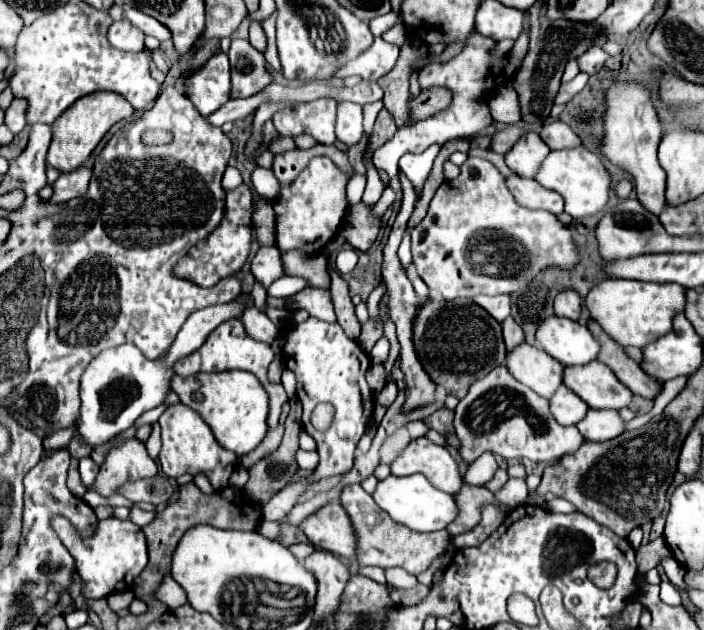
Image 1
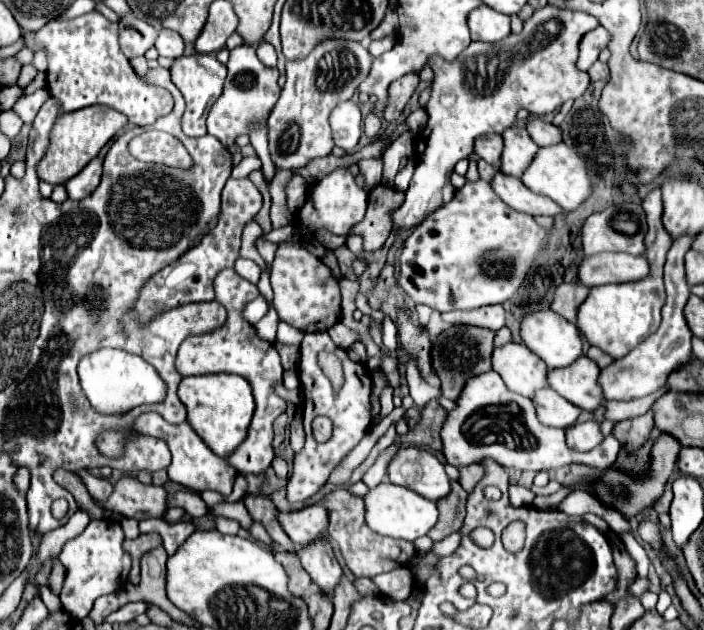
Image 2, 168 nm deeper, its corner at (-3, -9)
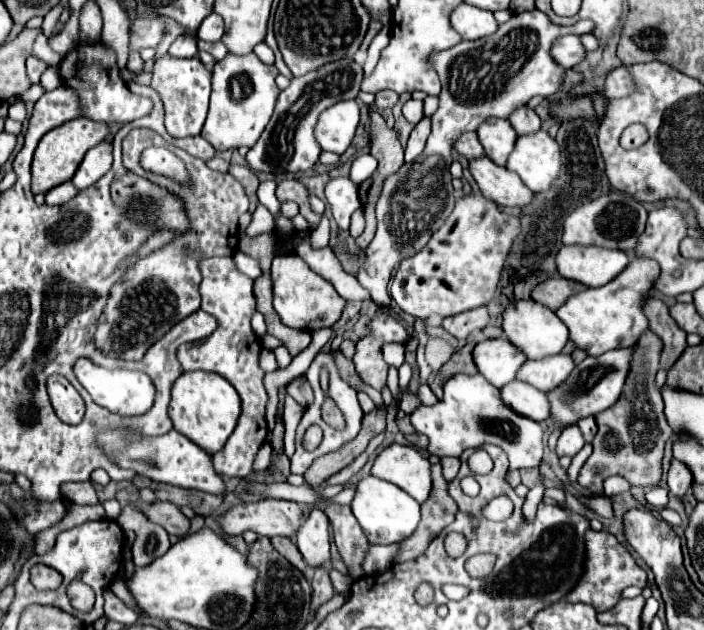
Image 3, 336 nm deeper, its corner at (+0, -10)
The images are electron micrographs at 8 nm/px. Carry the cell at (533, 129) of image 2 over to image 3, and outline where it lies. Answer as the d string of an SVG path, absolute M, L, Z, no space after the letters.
M528 105L518 107L510 117L508 117L510 125L514 127L514 131L518 135L526 135L526 133L534 133L540 129L540 117L534 113L534 109L530 109Z

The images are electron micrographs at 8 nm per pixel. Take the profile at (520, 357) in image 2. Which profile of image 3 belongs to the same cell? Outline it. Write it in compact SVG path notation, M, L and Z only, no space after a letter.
M506 337L476 343L472 357L478 373L482 373L494 387L514 381L514 373L526 361L522 351L518 351L518 347L514 347Z

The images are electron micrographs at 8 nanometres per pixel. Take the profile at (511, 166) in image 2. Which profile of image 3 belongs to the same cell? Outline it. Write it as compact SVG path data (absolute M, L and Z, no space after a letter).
M488 117L478 129L478 139L484 147L484 153L498 165L506 165L506 159L516 143L516 131L506 119Z

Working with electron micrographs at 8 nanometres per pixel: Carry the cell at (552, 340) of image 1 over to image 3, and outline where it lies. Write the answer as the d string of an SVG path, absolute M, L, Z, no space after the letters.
M520 299L504 309L502 331L510 339L510 343L514 343L528 359L542 359L546 355L556 355L568 343L568 329L558 319L558 315L532 299Z

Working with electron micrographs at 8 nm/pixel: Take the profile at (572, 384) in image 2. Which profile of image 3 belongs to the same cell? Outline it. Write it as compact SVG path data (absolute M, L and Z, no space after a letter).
M548 355L546 359L528 359L516 373L516 379L530 383L540 391L550 391L570 375L574 361L570 355Z

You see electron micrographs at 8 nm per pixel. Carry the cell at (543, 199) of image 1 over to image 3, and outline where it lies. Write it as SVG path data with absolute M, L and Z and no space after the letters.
M478 157L468 161L468 169L474 177L474 181L480 187L480 193L500 205L506 207L522 207L528 205L532 199L532 191L524 187L524 183L508 171L506 167L496 165L488 157Z

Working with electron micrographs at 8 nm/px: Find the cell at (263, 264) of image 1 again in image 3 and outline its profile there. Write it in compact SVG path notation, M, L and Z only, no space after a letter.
M258 203L256 211L254 211L254 217L252 217L252 223L248 225L246 233L248 233L250 237L256 237L256 235L266 233L266 231L270 231L270 229L274 229L274 217L272 217L272 213L270 213L262 203Z

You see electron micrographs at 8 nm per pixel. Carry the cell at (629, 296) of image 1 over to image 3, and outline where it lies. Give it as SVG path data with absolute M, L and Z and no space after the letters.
M632 259L626 269L608 285L572 295L556 311L570 331L570 341L574 341L574 345L584 349L590 357L598 357L610 349L634 345L634 341L638 341L638 337L648 329L646 317L642 315L642 303L652 291L652 283L658 277L658 271L660 267L652 259Z

